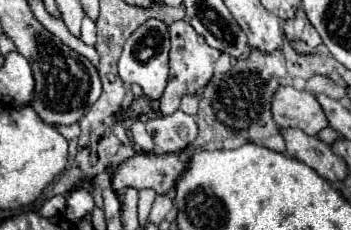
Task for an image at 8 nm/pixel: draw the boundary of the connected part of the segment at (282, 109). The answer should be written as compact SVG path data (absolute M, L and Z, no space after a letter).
M280 86L272 98L272 114L280 128L300 128L302 132L316 136L328 126L328 118L308 90L296 90L292 86Z

